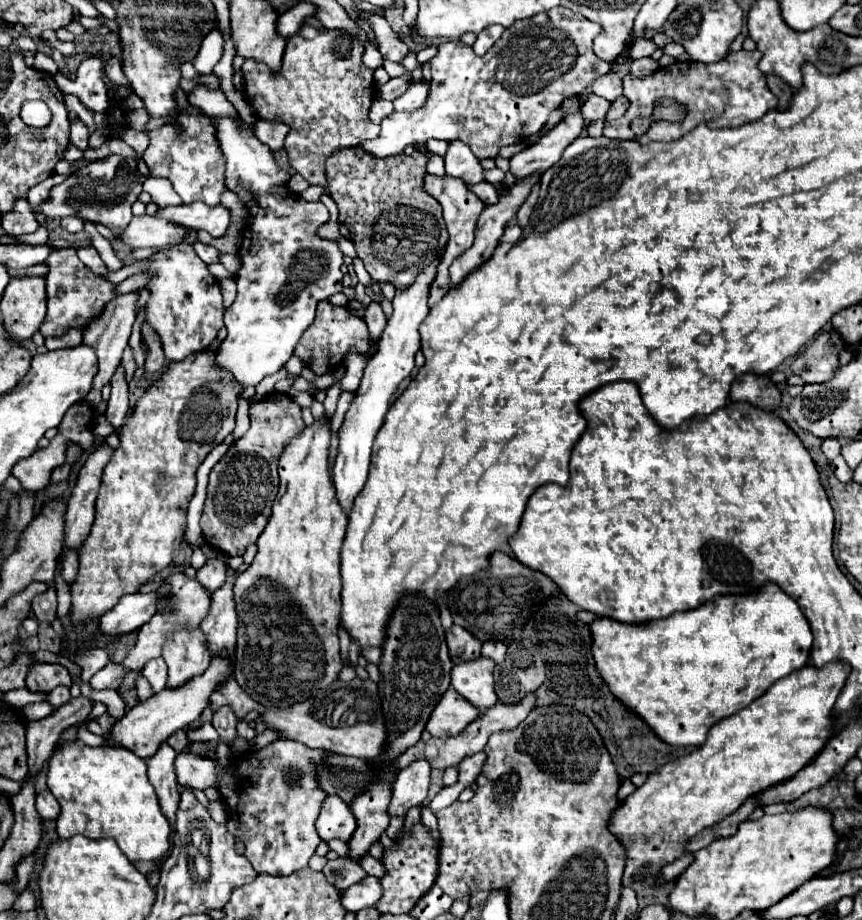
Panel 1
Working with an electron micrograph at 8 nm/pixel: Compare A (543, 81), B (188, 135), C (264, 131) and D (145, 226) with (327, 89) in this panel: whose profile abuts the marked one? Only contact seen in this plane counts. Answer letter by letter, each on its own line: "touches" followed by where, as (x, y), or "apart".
A: touches (371, 138)
B: apart
C: touches (277, 122)
D: apart

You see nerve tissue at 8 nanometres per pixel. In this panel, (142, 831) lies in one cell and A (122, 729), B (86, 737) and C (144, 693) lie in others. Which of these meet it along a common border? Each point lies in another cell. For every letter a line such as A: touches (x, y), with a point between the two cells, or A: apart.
A: touches (131, 751)
B: touches (89, 745)
C: apart

